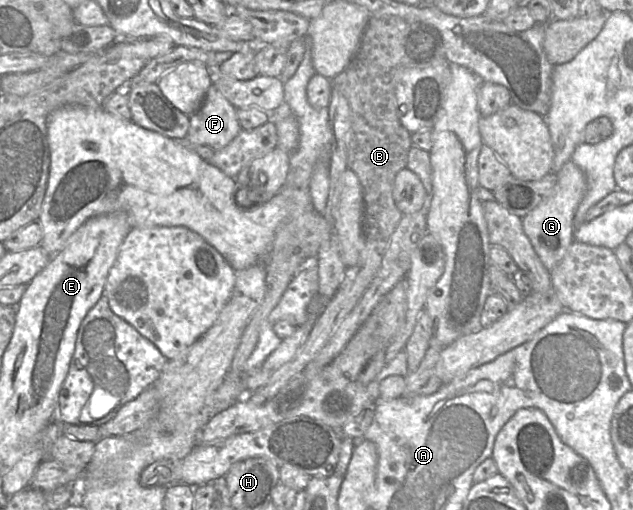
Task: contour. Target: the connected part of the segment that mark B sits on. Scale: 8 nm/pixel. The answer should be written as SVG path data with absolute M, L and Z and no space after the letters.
M398 16L371 17L364 29L360 45L355 56L340 74L330 80L331 87L339 90L346 98L351 111L351 127L348 133L347 168L358 177L363 190L364 199L364 246L357 265L346 267L342 282L333 297L320 312L310 334L297 355L287 364L278 369L266 385L246 395L255 404L263 404L272 399L279 390L319 354L329 337L333 335L343 319L359 302L372 280L376 276L390 237L397 224L404 216L397 208L393 199L393 187L396 174L406 168L408 152L413 146L411 133L401 124L397 114L395 96L396 72L405 67L428 67L432 62L446 59L440 32L433 26L417 21L409 21Z

